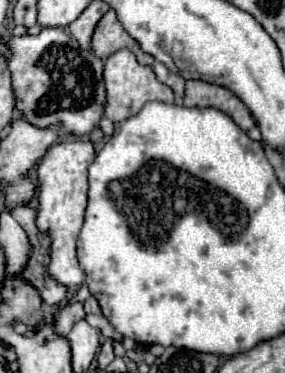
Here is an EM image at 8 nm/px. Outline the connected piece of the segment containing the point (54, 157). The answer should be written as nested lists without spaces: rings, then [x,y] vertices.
[[[63,140],[53,144],[39,162],[39,210],[37,228],[51,236],[51,264],[49,274],[63,286],[79,286],[85,280],[85,272],[79,266],[75,242],[83,226],[87,208],[87,168],[95,160],[95,146],[89,140]]]

